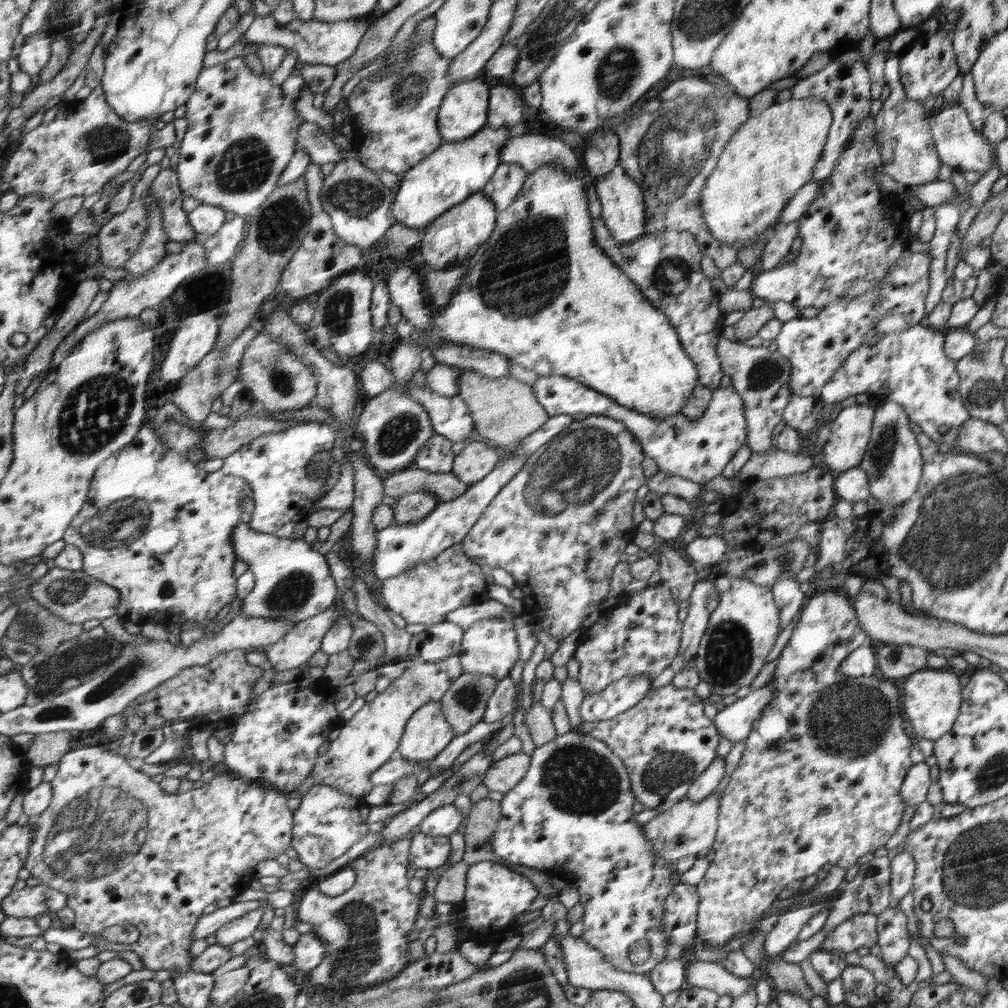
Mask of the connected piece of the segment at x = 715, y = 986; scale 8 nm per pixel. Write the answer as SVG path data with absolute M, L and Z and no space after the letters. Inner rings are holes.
M697 961L689 963L686 967L686 984L685 986L698 986L698 988L708 988L718 993L719 996L724 994L732 998L741 996L750 985L756 985L757 976L751 978L740 978L727 968L716 962Z

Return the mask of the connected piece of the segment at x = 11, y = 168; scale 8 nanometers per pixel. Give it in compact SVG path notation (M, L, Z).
M103 86L93 90L84 102L74 106L74 110L66 114L66 118L62 118L62 108L63 106L56 106L47 111L42 124L24 135L11 152L8 168L2 174L2 184L16 192L20 198L40 194L46 200L59 203L74 196L101 193L108 182L124 174L138 156L147 152L153 136L152 126L162 126L161 118L137 122L122 119L108 103Z

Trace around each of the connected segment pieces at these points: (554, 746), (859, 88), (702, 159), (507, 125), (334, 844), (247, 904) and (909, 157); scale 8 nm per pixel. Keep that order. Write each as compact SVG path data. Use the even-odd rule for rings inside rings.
M579 730L556 735L554 740L534 749L530 770L500 801L503 818L499 820L491 845L502 862L510 865L522 864L540 871L552 864L566 864L569 874L576 875L573 886L579 892L579 902L584 905L581 938L588 946L600 950L618 970L644 974L666 956L668 940L664 938L664 904L674 884L670 872L664 872L664 860L652 852L652 844L644 836L643 826L636 824L632 810L635 799L626 765L603 740ZM640 940L648 942L650 955L645 963L631 963L628 950Z
M833 61L819 72L811 76L800 79L797 84L790 88L792 99L802 99L806 96L820 97L833 110L833 124L828 132L827 144L824 144L822 158L816 163L814 175L811 177L811 183L820 183L824 178L828 178L834 170L834 165L846 147L846 140L854 133L854 129L859 123L870 116L870 110L873 104L871 94L871 81L867 72L867 64L863 61L850 61L847 64Z
M725 85L722 86L722 91L720 86L718 90L715 86L716 93L708 96L680 95L666 100L657 112L642 113L638 118L611 127L622 146L619 166L639 184L646 200L644 235L658 235L668 229L686 229L694 233L700 251L704 256L710 256L720 270L737 261L737 250L722 244L710 233L702 217L700 197L728 140L750 118L749 99L746 97L734 93L717 102L717 95L725 92Z
M497 85L493 87L488 112L488 128L517 129L522 120L522 105L525 105L523 101L523 98L510 87Z
M326 784L312 785L301 799L302 803L295 811L291 846L306 867L324 868L368 834L366 818L370 806L366 806L366 801L342 794Z
M268 900L233 902L231 905L206 914L200 919L198 925L196 925L196 931L194 931L196 935L194 935L194 938L198 938L198 940L210 938L212 934L217 934L226 924L230 924L234 918L240 918L240 916L258 908L263 908L263 906L271 905Z
M889 54L885 63L884 79L891 92L880 112L875 115L876 141L882 153L882 168L893 180L905 188L918 187L936 181L940 171L940 157L934 148L932 121L921 103L909 100L899 78L899 55Z

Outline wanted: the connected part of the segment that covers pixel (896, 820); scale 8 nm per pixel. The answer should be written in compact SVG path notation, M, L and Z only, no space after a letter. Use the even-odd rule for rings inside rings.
M832 590L811 592L789 641L780 653L774 676L767 682L774 688L774 697L745 738L746 747L738 767L730 775L728 786L720 795L719 830L714 844L714 860L710 862L704 877L697 884L699 910L696 937L706 947L719 947L736 936L745 935L752 928L752 924L758 921L760 914L776 900L776 896L779 896L788 884L796 880L808 880L808 876L816 876L816 872L824 872L834 865L849 869L855 864L860 864L864 856L872 856L875 850L882 848L890 840L890 836L900 824L900 818L904 816L907 804L901 798L900 788L907 772L916 766L916 760L912 760L912 748L916 748L918 736L908 736L908 716L905 715L906 704L900 684L894 684L892 680L884 679L884 676L880 676L880 680L852 680L852 676L843 672L842 667L848 656L855 648L869 642L867 633L858 626L858 622L853 606L846 602L842 594Z

